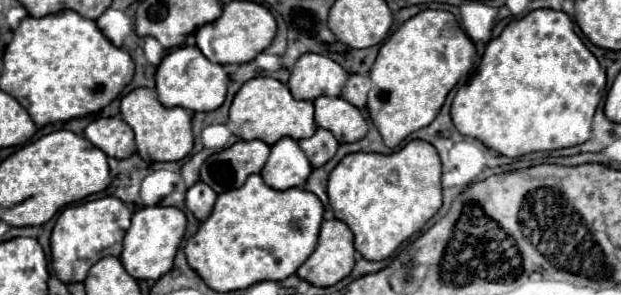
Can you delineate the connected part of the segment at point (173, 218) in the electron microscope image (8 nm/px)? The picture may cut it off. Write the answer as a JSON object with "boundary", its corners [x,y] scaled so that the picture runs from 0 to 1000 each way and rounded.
{"boundary":[[[229,702],[213,729],[213,763],[200,803],[193,885],[216,946],[258,946],[277,912],[283,851],[300,783],[300,729],[283,702]]]}

